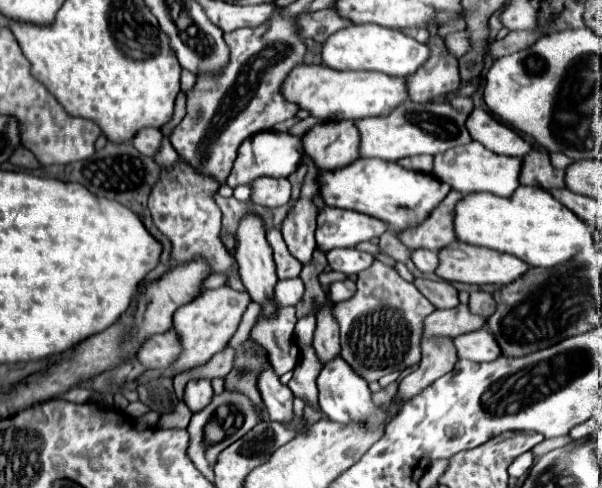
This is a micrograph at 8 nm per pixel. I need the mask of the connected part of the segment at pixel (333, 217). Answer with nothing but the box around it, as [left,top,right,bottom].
[318,206,388,252]

